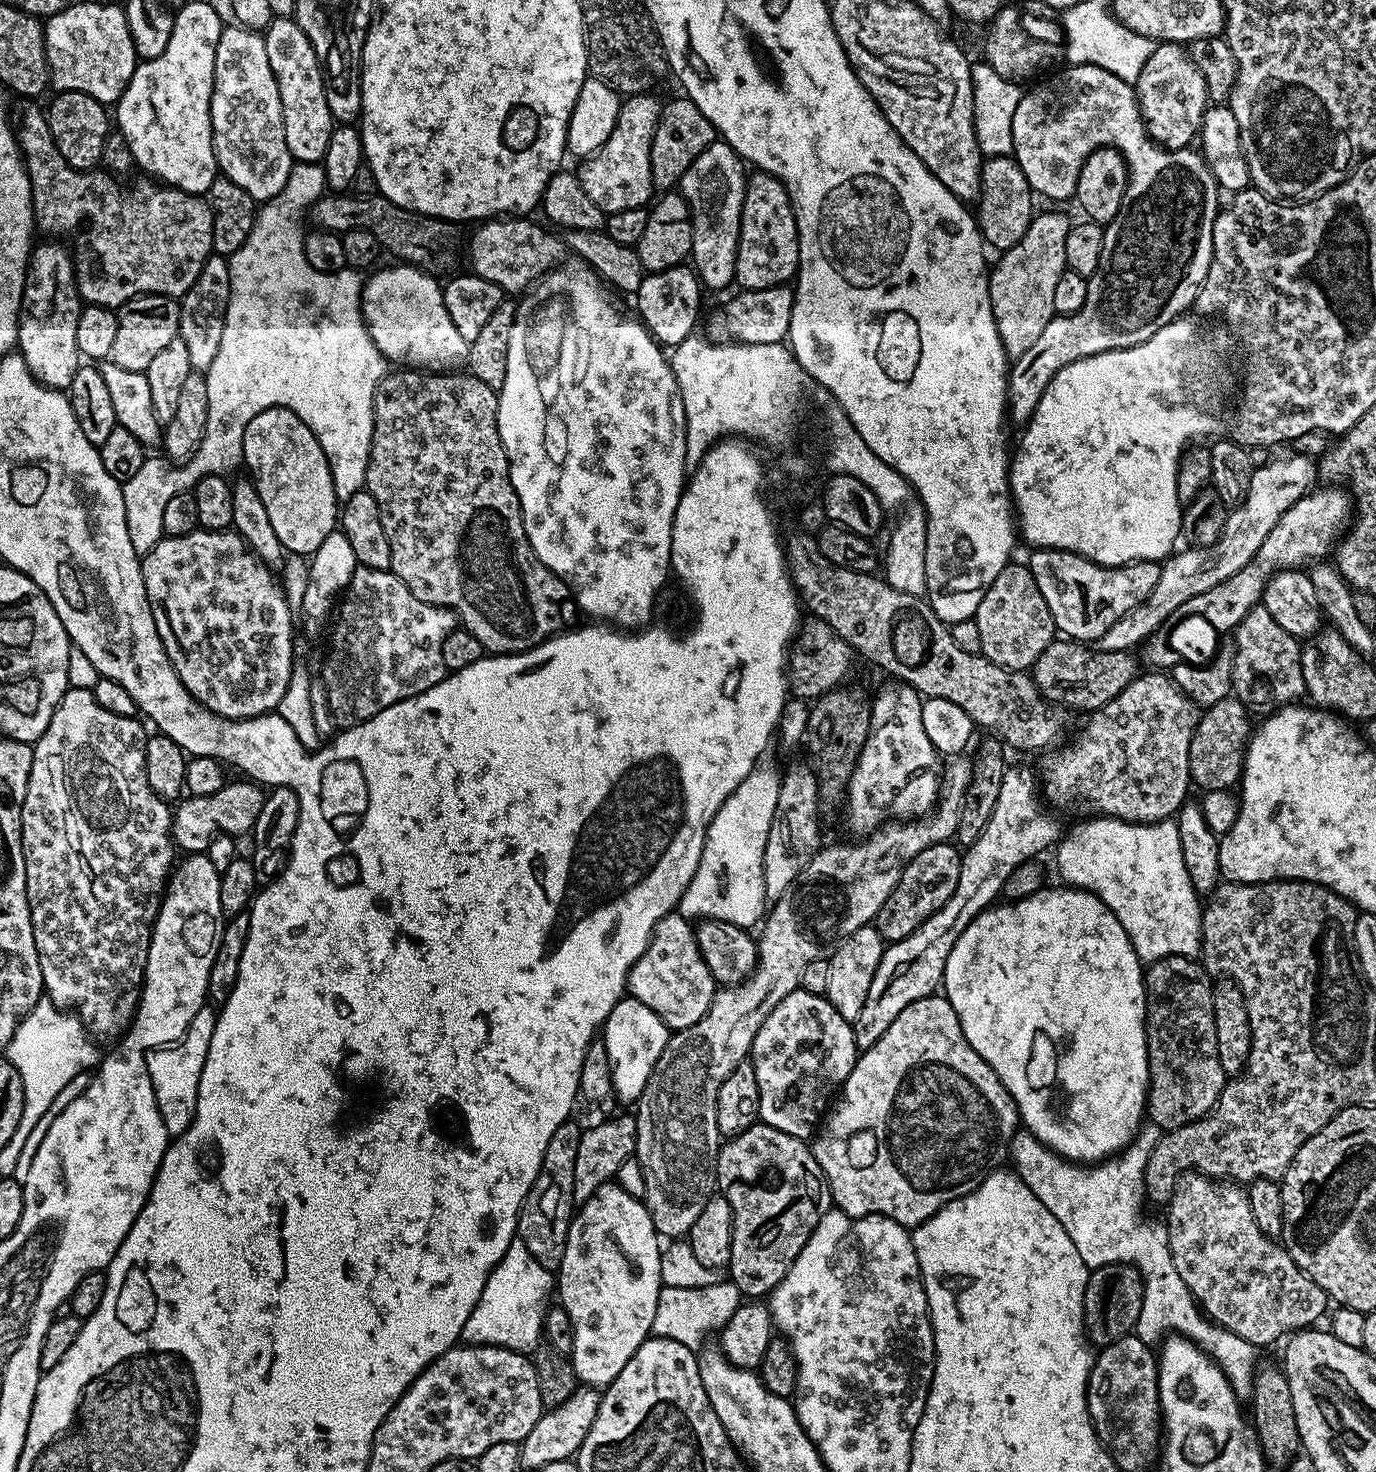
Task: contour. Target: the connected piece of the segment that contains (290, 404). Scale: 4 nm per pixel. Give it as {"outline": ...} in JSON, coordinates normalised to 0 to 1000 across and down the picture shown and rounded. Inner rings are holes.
{"outline":[[[213,111],[209,119],[209,123],[206,129],[198,136],[188,139],[186,150],[182,156],[182,162],[179,162],[179,164],[169,174],[165,175],[166,183],[167,183],[167,205],[164,208],[164,216],[161,221],[161,232],[158,232],[158,240],[156,243],[156,246],[153,246],[153,249],[148,255],[148,259],[150,260],[150,271],[153,272],[153,276],[150,279],[150,295],[147,298],[144,306],[137,313],[129,315],[127,317],[122,317],[125,318],[119,318],[120,313],[118,312],[116,312],[117,313],[110,313],[110,311],[105,312],[103,319],[100,319],[100,322],[97,322],[97,325],[91,326],[89,329],[90,332],[90,343],[92,344],[92,357],[94,360],[94,368],[97,368],[97,374],[100,376],[104,376],[110,374],[119,364],[119,361],[118,360],[118,346],[120,345],[121,341],[124,341],[124,338],[126,338],[126,336],[138,334],[140,331],[147,325],[150,325],[150,323],[163,323],[164,322],[166,322],[166,321],[170,320],[172,317],[173,319],[175,317],[177,312],[179,289],[182,289],[182,287],[185,283],[190,281],[190,279],[193,279],[194,277],[210,277],[211,280],[217,281],[217,284],[219,284],[219,287],[222,287],[222,289],[225,289],[225,292],[231,298],[231,300],[238,312],[238,316],[243,325],[243,333],[244,334],[245,340],[249,341],[253,340],[254,336],[261,334],[265,332],[265,325],[266,325],[267,312],[269,311],[269,303],[270,302],[270,276],[272,276],[272,268],[273,267],[275,260],[281,255],[281,245],[278,240],[275,238],[275,235],[272,235],[272,232],[267,226],[267,221],[265,219],[265,213],[262,211],[262,200],[265,196],[265,188],[259,183],[252,181],[247,185],[235,185],[233,183],[228,183],[228,181],[225,181],[225,178],[222,178],[222,173],[221,172],[221,161],[222,160],[221,149],[222,152],[222,143],[226,142],[227,139],[233,133],[236,132],[238,128],[238,124],[237,124],[235,111]]]}

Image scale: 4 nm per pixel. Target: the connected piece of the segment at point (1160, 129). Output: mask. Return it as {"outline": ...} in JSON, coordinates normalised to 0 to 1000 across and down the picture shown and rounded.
{"outline":[[[843,29],[834,40],[824,56],[828,79],[835,94],[844,101],[864,100],[866,94],[871,90],[875,76],[879,72],[876,53],[868,45],[860,30]]]}

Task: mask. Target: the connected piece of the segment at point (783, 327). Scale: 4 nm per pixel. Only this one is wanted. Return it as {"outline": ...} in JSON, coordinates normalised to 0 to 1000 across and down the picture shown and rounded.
{"outline":[[[573,194],[547,198],[540,196],[517,215],[515,219],[515,226],[513,226],[514,230],[521,234],[561,234],[569,233],[572,230],[574,223],[577,201],[578,196]]]}

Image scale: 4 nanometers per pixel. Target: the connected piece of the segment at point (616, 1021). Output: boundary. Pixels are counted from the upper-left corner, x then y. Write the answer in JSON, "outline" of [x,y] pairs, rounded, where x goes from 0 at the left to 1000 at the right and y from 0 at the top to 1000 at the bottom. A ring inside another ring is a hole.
{"outline":[[[452,678],[443,686],[442,694],[438,699],[438,706],[440,711],[440,716],[443,716],[443,727],[445,737],[450,747],[464,748],[467,740],[484,711],[487,700],[472,686],[472,683],[467,683],[467,681],[459,678]]]}

